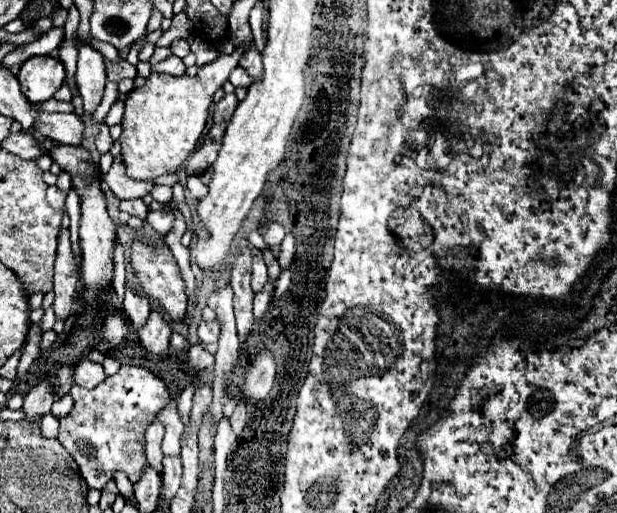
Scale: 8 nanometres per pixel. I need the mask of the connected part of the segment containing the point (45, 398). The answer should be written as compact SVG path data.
M42 379L26 393L22 409L24 409L28 419L40 421L42 415L52 409L52 403L54 403L54 395L52 395L52 389L50 389L50 381Z

